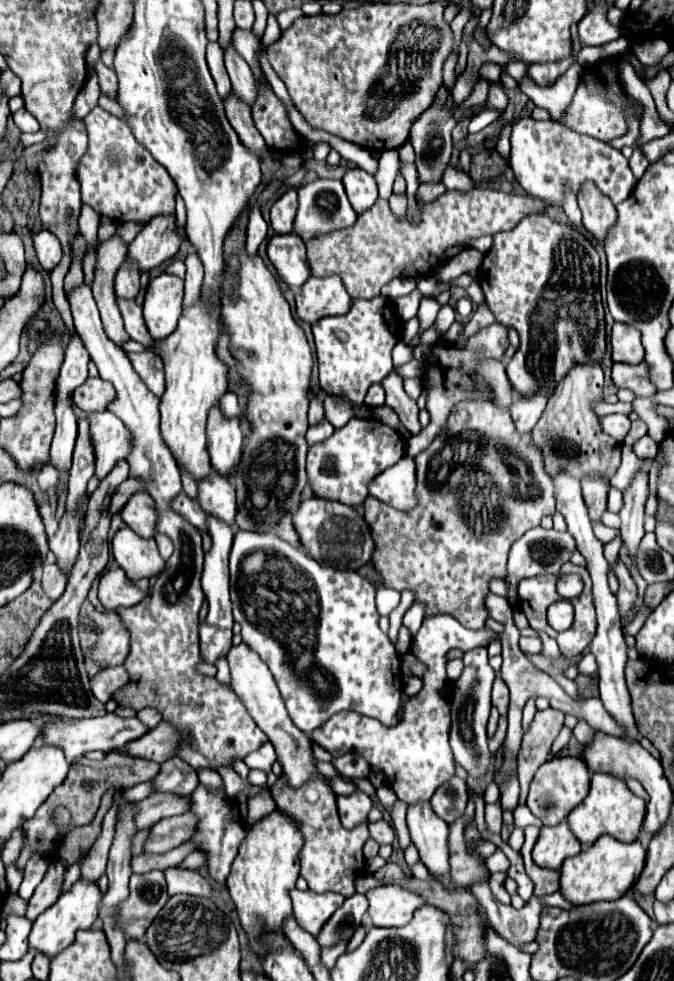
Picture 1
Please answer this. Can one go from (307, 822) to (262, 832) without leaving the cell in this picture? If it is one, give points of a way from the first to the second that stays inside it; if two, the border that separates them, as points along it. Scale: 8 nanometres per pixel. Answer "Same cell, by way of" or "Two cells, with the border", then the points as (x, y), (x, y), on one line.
Two cells, with the border (278, 808), (279, 811), (282, 811), (294, 821), (294, 824), (303, 834), (304, 845), (301, 851), (299, 851), (298, 856), (300, 876)

